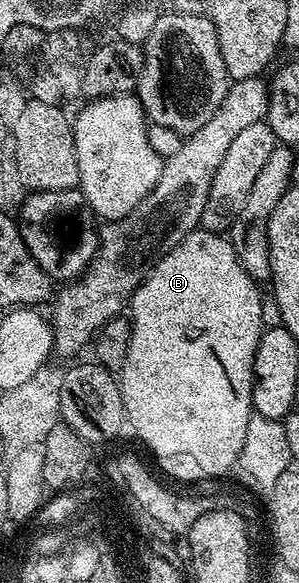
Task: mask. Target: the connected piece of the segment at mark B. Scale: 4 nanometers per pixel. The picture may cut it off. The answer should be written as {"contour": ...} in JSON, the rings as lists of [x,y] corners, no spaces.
{"contour":[[[197,228],[184,237],[169,254],[164,255],[152,270],[143,284],[132,293],[130,303],[130,321],[132,335],[130,348],[126,352],[124,366],[118,372],[120,395],[124,397],[124,413],[127,425],[133,430],[154,453],[156,462],[172,478],[180,482],[204,482],[207,478],[220,478],[231,466],[237,465],[240,449],[246,438],[246,428],[254,413],[252,408],[252,365],[260,335],[266,329],[264,306],[260,303],[261,287],[242,268],[236,255],[236,249],[223,234],[212,234],[203,228]]]}

